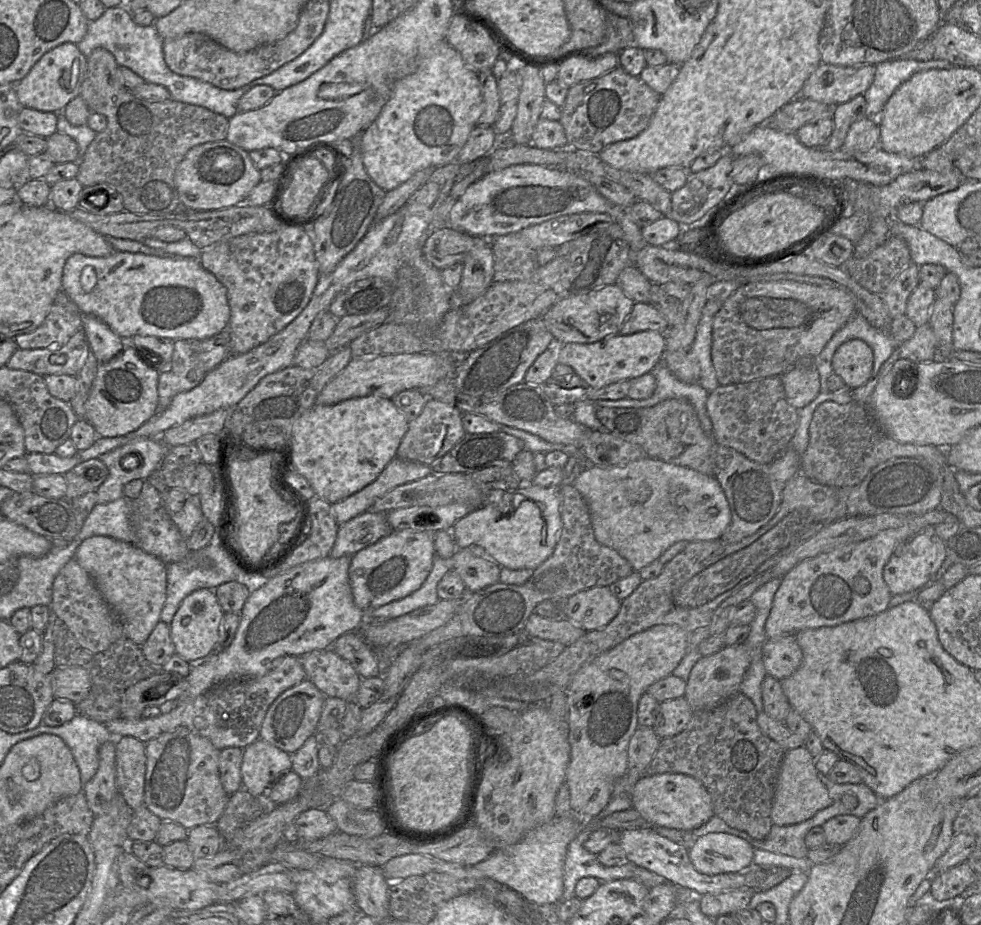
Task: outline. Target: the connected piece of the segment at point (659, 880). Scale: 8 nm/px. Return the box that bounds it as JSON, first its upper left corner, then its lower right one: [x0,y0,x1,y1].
[560,820,668,902]

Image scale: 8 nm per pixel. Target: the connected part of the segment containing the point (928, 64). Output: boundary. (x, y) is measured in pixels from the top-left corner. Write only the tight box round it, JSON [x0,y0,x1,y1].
[863,59,954,120]

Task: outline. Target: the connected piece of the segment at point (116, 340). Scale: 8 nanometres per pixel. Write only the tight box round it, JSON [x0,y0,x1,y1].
[82,315,123,363]

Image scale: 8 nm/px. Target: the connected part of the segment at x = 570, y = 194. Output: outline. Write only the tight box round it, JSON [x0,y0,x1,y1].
[448,165,649,253]

